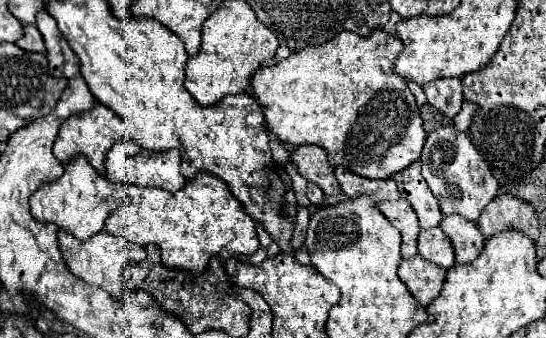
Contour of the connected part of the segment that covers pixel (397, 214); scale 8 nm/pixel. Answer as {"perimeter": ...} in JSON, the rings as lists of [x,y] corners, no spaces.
{"perimeter":[[[399,198],[393,202],[377,202],[379,212],[401,232],[403,242],[401,242],[401,256],[403,258],[411,258],[417,254],[417,236],[419,236],[419,222],[415,216],[415,210],[411,208],[411,204],[407,204],[407,200]]]}

